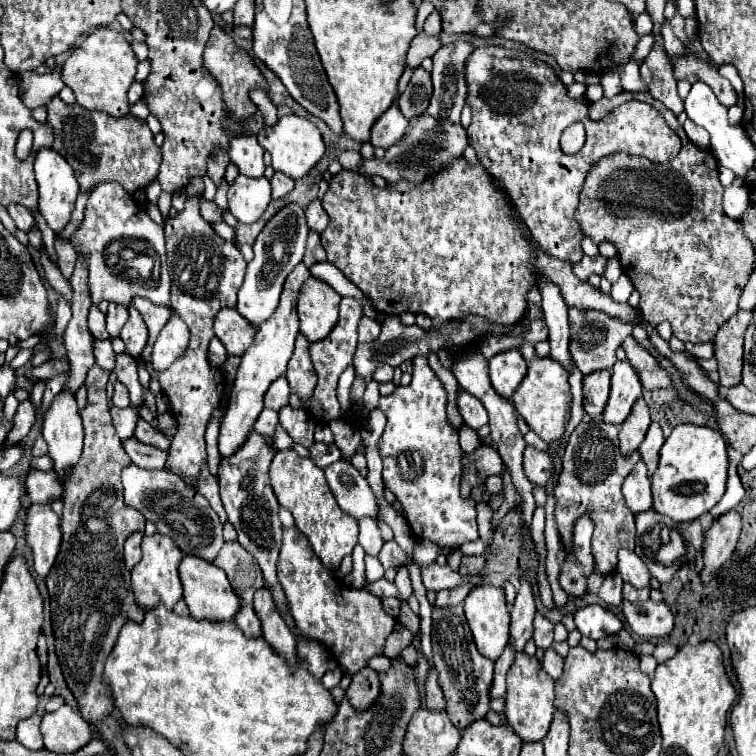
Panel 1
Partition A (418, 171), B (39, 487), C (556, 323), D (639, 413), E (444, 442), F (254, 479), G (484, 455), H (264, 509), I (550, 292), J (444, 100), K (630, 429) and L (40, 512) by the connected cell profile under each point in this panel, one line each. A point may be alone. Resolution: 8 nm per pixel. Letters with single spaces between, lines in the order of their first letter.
A J
B
C I
D K
E
F H
G
L

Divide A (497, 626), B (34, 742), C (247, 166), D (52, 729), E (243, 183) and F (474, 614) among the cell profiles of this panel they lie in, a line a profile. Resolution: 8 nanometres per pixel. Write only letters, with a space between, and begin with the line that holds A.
A F
B
C
D
E

